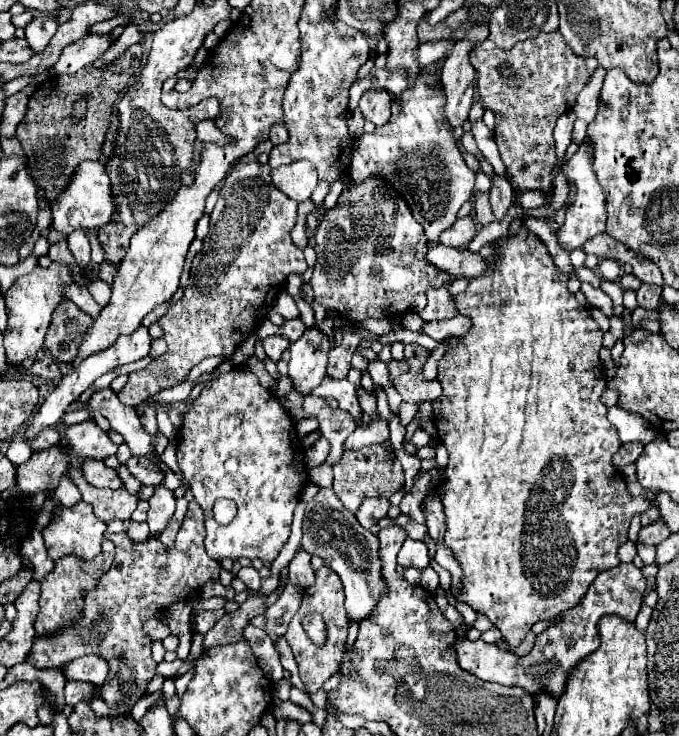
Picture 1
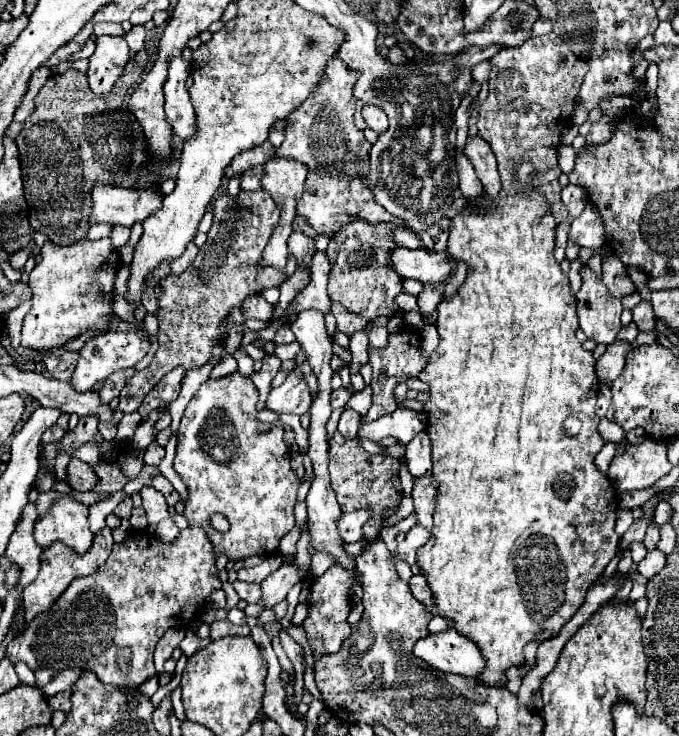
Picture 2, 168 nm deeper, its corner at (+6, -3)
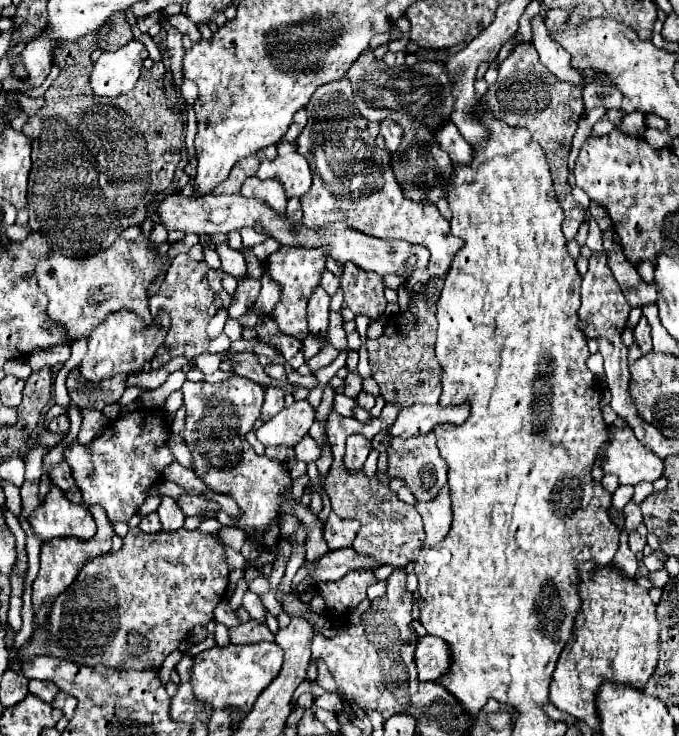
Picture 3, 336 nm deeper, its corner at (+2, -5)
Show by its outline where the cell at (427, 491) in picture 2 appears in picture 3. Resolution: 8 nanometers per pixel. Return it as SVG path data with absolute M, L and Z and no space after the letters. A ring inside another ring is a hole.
M431 434L409 438L409 440L401 440L401 438L391 436L387 456L389 456L387 474L391 478L403 480L405 486L411 490L411 494L421 502L433 500L433 496L437 496L437 492L441 490L441 484L447 484L447 464L441 458L441 454L435 446L435 438Z

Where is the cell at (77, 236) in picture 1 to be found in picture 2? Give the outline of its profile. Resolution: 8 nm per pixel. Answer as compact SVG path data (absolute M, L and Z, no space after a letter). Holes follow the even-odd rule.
M95 224L87 230L87 240L99 240L111 234L111 226L109 224Z

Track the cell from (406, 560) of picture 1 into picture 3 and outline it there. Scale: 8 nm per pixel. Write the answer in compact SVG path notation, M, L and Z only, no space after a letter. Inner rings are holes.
M443 486L435 500L431 502L417 502L415 510L423 518L423 530L427 534L423 546L435 546L443 540L443 536L451 528L453 512L451 512L451 496L449 496L449 486Z

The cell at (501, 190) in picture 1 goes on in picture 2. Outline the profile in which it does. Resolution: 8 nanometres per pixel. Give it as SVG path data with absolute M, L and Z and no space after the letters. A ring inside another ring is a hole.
M475 136L475 138L467 138L467 144L465 144L465 154L467 158L471 160L479 180L483 182L483 188L485 188L485 198L493 200L499 196L501 192L501 182L499 182L499 172L497 172L497 162L495 162L495 156L491 152L491 146Z

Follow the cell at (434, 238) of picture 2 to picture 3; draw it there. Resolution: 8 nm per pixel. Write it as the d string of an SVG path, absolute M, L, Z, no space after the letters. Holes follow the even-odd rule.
M347 78L321 86L307 104L309 120L299 134L299 152L309 160L313 186L301 198L303 224L307 228L323 228L323 224L345 222L369 236L383 240L405 240L425 246L431 252L431 274L447 272L453 256L463 248L463 240L449 232L449 222L439 214L437 206L413 202L405 198L391 170L391 154L377 148L375 138L365 132L367 120L353 104L353 88Z

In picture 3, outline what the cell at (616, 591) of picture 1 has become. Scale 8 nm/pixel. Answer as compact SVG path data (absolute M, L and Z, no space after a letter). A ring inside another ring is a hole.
M423 636L417 640L415 648L417 678L421 682L435 682L437 676L449 670L449 646L437 636Z

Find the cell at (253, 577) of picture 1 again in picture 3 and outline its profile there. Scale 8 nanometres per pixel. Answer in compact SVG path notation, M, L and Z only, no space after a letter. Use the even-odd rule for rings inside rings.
M247 590L245 596L243 596L243 608L251 614L253 620L265 620L267 612L265 612L265 608L261 604L261 598L257 594L253 594L251 590Z

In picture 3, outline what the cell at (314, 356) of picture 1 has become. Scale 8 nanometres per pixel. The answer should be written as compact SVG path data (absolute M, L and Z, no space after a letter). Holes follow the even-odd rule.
M301 400L289 408L283 408L277 416L265 422L255 432L255 436L265 446L295 448L303 440L303 436L309 432L313 418L315 418L315 410L307 400Z

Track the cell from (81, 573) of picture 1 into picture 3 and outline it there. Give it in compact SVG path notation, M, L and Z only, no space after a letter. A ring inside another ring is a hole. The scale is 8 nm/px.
M91 506L89 508L93 518L99 518L97 524L97 534L91 540L79 540L79 538L51 538L45 540L43 548L41 548L41 570L39 576L33 582L33 608L39 608L43 604L43 600L47 598L55 598L61 592L65 592L69 588L69 584L77 578L79 570L85 566L85 562L93 560L95 556L107 554L111 550L111 538L113 538L113 528L105 516L103 508Z

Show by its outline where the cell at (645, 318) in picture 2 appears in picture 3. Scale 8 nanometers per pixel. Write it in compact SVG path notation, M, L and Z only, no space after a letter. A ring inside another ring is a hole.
M641 316L639 324L635 326L633 338L635 338L635 342L639 344L639 348L641 348L643 354L647 354L647 352L653 350L653 346L651 346L651 326L649 326L649 322L647 322L645 316Z

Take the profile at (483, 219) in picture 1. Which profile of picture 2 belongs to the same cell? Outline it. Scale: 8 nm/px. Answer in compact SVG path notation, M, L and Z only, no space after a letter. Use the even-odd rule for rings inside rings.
M461 152L457 154L457 172L459 172L459 190L465 198L471 198L471 200L477 200L483 196L483 186L481 186L481 180L477 178L469 158Z

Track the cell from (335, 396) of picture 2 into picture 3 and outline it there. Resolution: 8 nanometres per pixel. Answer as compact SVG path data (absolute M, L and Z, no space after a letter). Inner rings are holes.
M357 370L349 372L347 378L345 378L345 394L351 396L351 398L355 398L361 392L361 382L363 382L363 378L359 376Z

